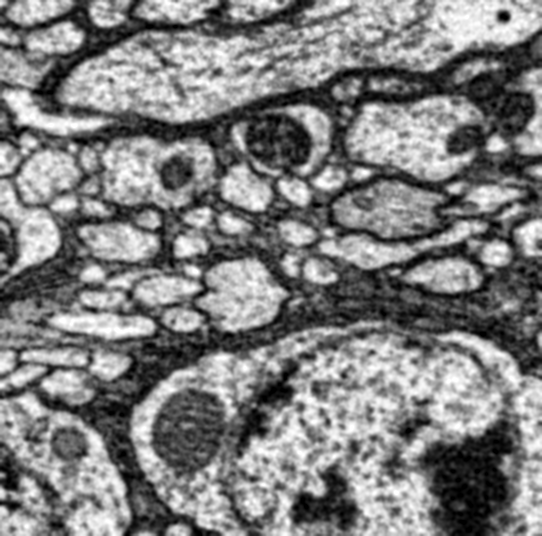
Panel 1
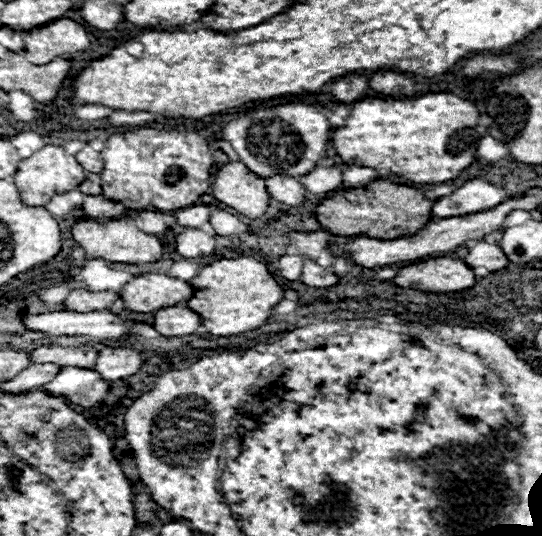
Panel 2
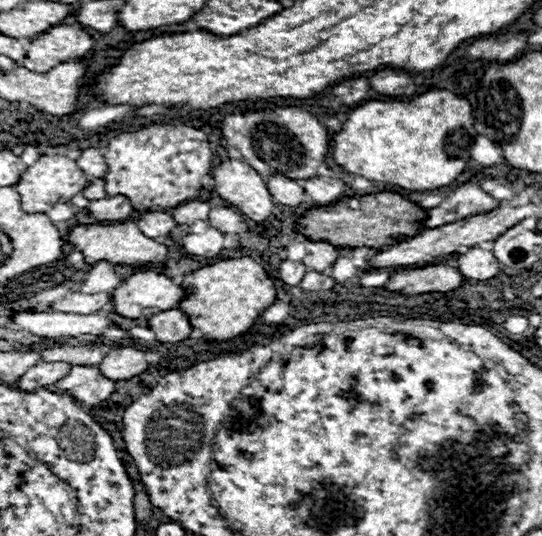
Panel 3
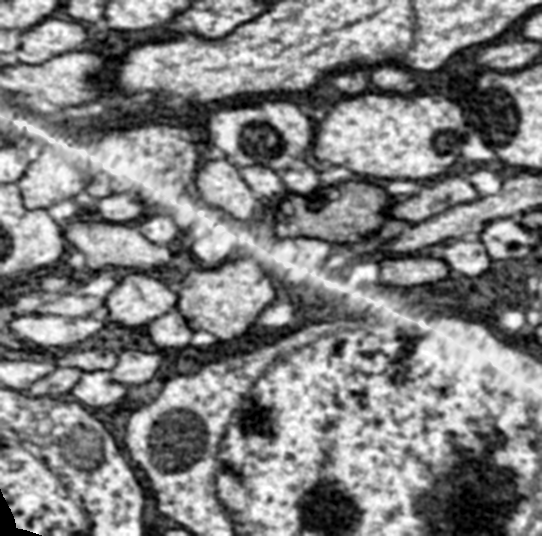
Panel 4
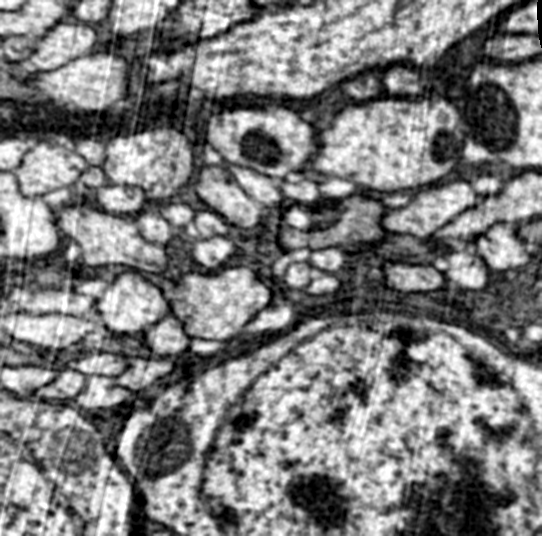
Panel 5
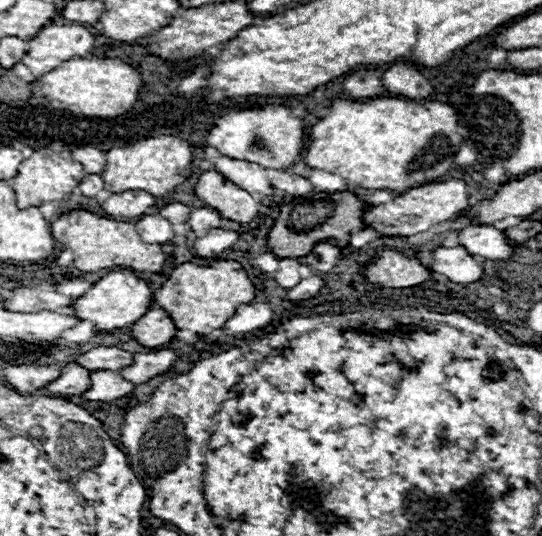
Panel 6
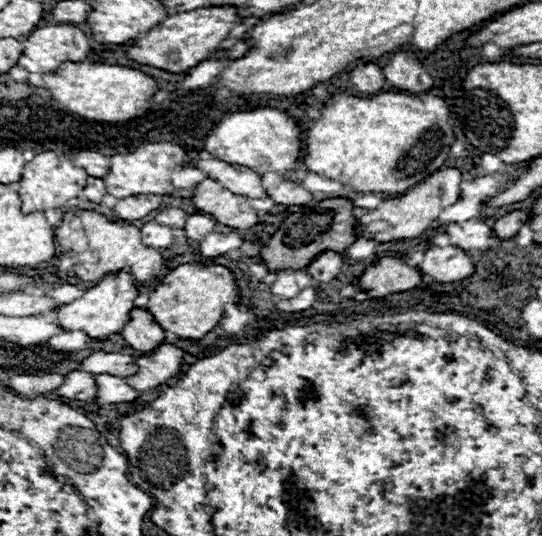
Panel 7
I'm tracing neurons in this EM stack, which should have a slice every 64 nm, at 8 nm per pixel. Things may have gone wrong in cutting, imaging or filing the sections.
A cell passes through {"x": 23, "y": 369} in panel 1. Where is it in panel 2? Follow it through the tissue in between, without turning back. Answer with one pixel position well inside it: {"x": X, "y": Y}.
{"x": 36, "y": 376}

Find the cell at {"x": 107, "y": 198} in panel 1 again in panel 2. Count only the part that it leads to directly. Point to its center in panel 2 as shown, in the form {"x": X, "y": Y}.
{"x": 161, "y": 169}

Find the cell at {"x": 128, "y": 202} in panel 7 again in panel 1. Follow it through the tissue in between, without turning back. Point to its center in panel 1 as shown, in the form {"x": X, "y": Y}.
{"x": 90, "y": 207}

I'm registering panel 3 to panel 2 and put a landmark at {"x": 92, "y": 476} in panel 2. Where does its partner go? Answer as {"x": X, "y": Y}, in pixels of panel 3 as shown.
{"x": 94, "y": 474}

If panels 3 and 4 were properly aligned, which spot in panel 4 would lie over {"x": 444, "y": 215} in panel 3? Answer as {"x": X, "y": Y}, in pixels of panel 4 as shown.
{"x": 436, "y": 205}

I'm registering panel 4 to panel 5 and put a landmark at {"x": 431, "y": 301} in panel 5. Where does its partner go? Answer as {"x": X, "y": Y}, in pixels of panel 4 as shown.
{"x": 423, "y": 292}

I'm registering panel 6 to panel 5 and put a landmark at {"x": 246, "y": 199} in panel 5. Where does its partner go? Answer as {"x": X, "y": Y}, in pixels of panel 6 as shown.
{"x": 248, "y": 194}

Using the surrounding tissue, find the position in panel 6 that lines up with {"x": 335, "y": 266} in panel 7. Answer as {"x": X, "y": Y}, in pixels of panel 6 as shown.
{"x": 333, "y": 257}

